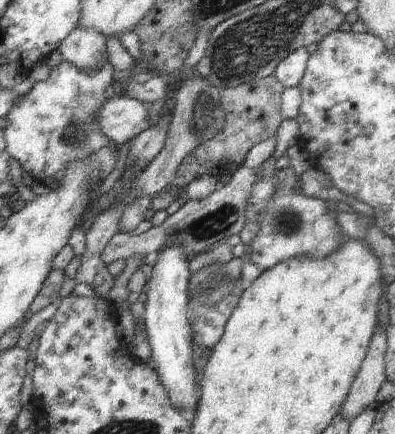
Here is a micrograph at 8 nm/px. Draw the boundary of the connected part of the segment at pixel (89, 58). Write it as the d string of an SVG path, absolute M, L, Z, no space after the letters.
M77 26L73 33L59 45L59 51L65 63L75 65L83 73L95 73L103 69L108 60L106 39L95 29L83 29Z

